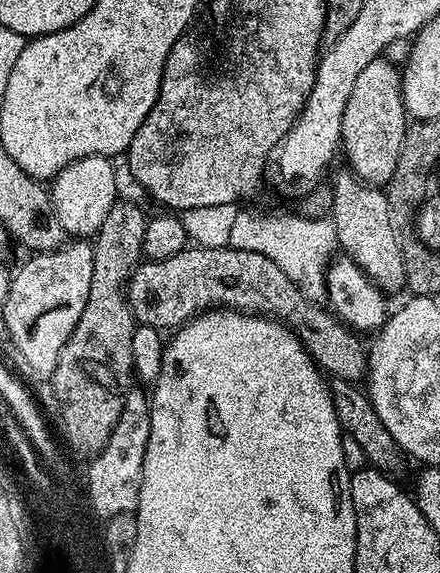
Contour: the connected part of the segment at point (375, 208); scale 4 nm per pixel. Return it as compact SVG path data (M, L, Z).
M345 172L334 178L334 191L328 194L328 214L335 222L338 233L338 246L341 251L353 259L357 266L384 291L407 289L406 269L404 268L404 256L398 243L398 231L394 224L394 218L390 214L390 205L386 199L385 189L371 186L369 182L363 182L357 174Z

